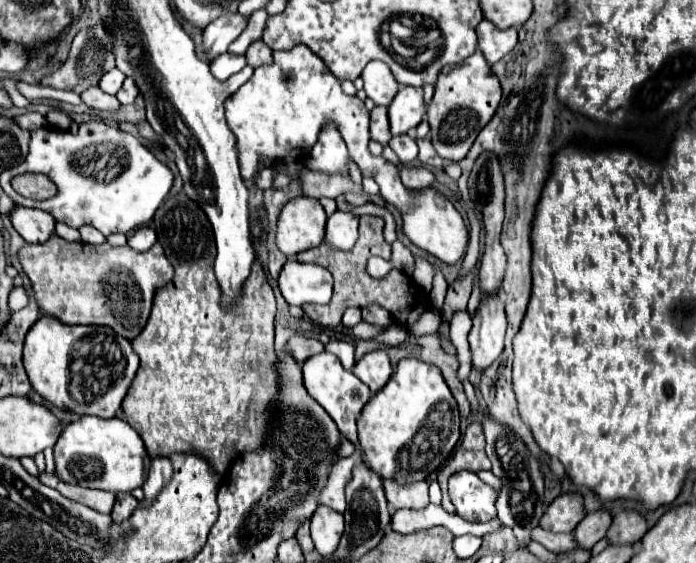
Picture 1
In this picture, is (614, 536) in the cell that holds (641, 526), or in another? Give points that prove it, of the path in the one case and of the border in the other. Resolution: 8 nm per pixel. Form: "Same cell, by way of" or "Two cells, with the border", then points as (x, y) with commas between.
Same cell, by way of (614, 532)

